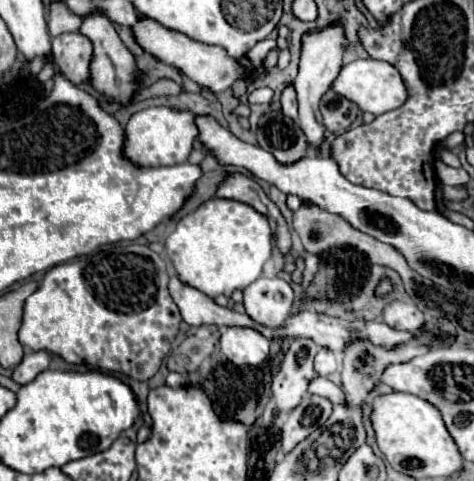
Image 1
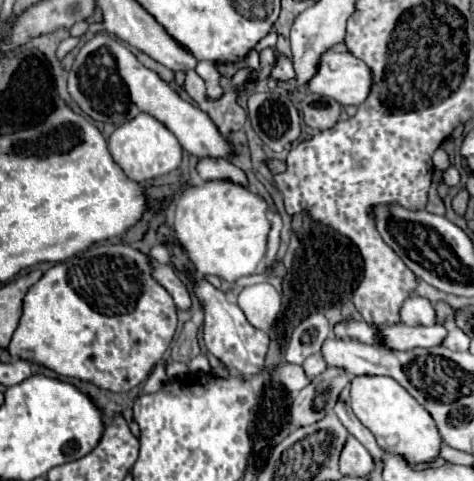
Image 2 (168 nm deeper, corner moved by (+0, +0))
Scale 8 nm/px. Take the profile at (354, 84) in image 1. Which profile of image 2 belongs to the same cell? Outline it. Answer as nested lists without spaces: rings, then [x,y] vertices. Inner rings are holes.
[[[325,52],[317,76],[309,80],[309,92],[329,96],[339,104],[359,106],[371,88],[371,70],[349,52]]]

